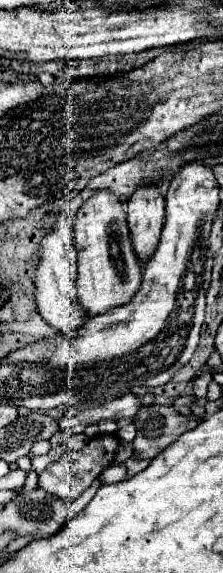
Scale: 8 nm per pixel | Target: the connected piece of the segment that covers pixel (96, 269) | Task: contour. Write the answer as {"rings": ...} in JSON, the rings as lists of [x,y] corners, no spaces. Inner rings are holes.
{"rings":[[[94,189],[76,213],[76,249],[78,249],[78,297],[90,317],[104,315],[130,303],[140,289],[142,265],[132,249],[126,207],[110,189]]]}

